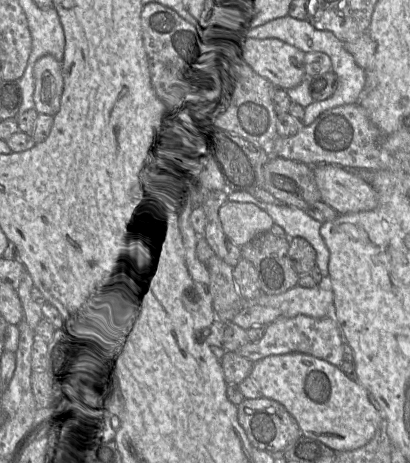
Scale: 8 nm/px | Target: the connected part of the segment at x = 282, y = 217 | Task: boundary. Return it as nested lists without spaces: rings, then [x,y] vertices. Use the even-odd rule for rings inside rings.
[[[231,191],[227,194],[230,202],[252,203],[265,211],[272,221],[280,226],[286,237],[302,237],[316,251],[316,265],[323,277],[329,276],[329,250],[320,235],[321,223],[312,219],[305,211],[285,204],[269,204],[255,199],[247,192]]]

